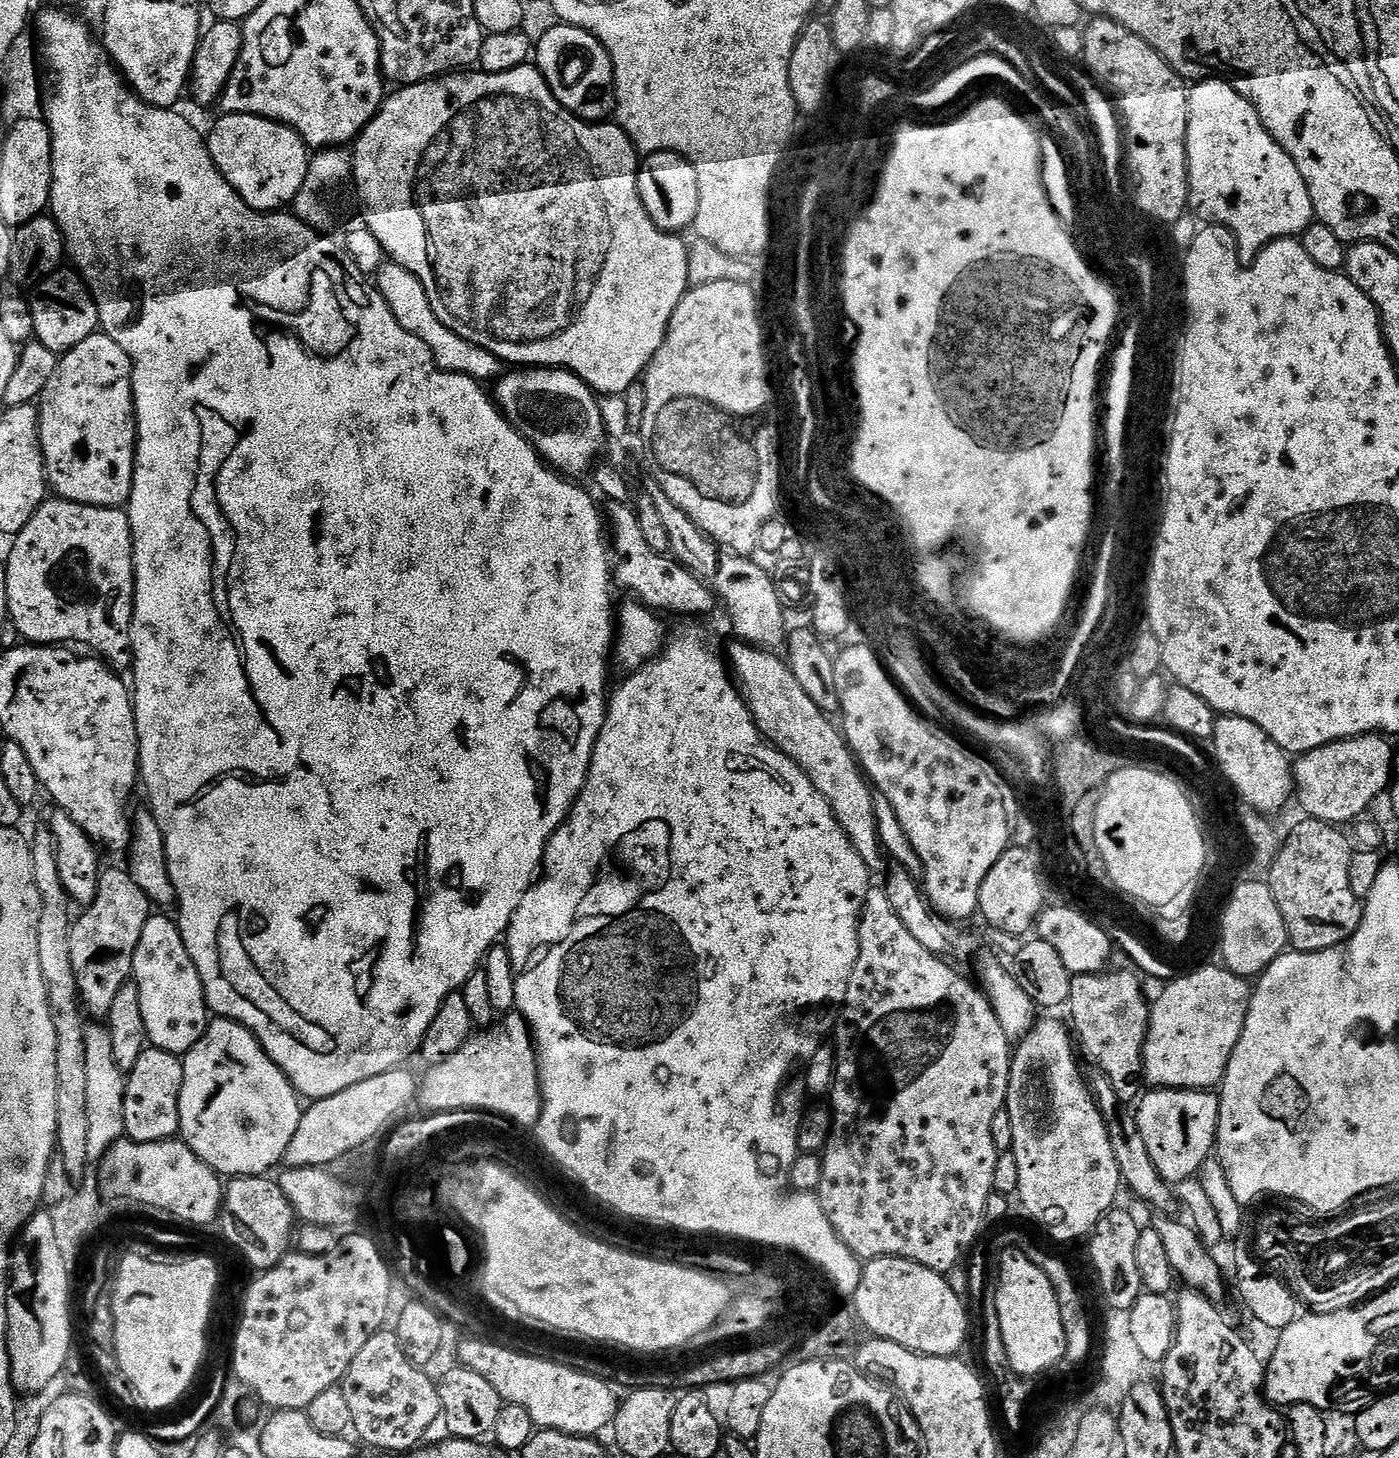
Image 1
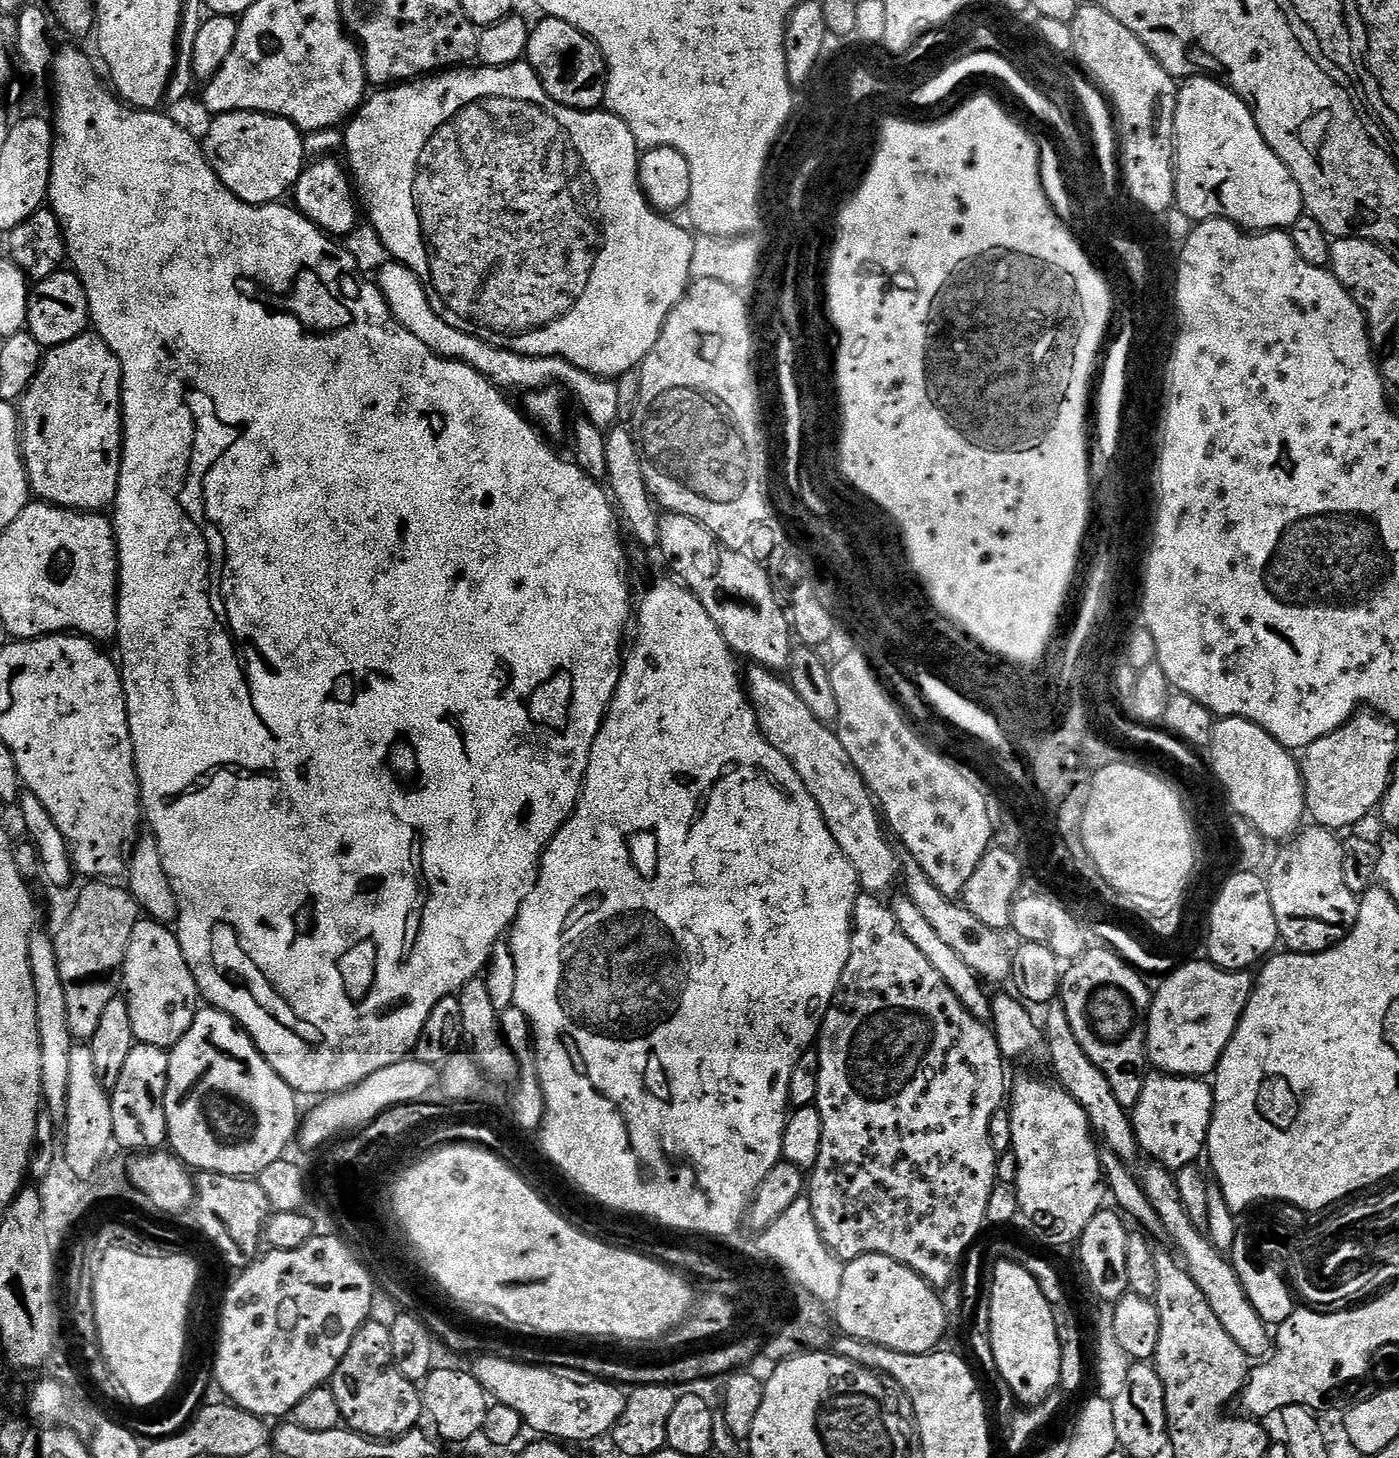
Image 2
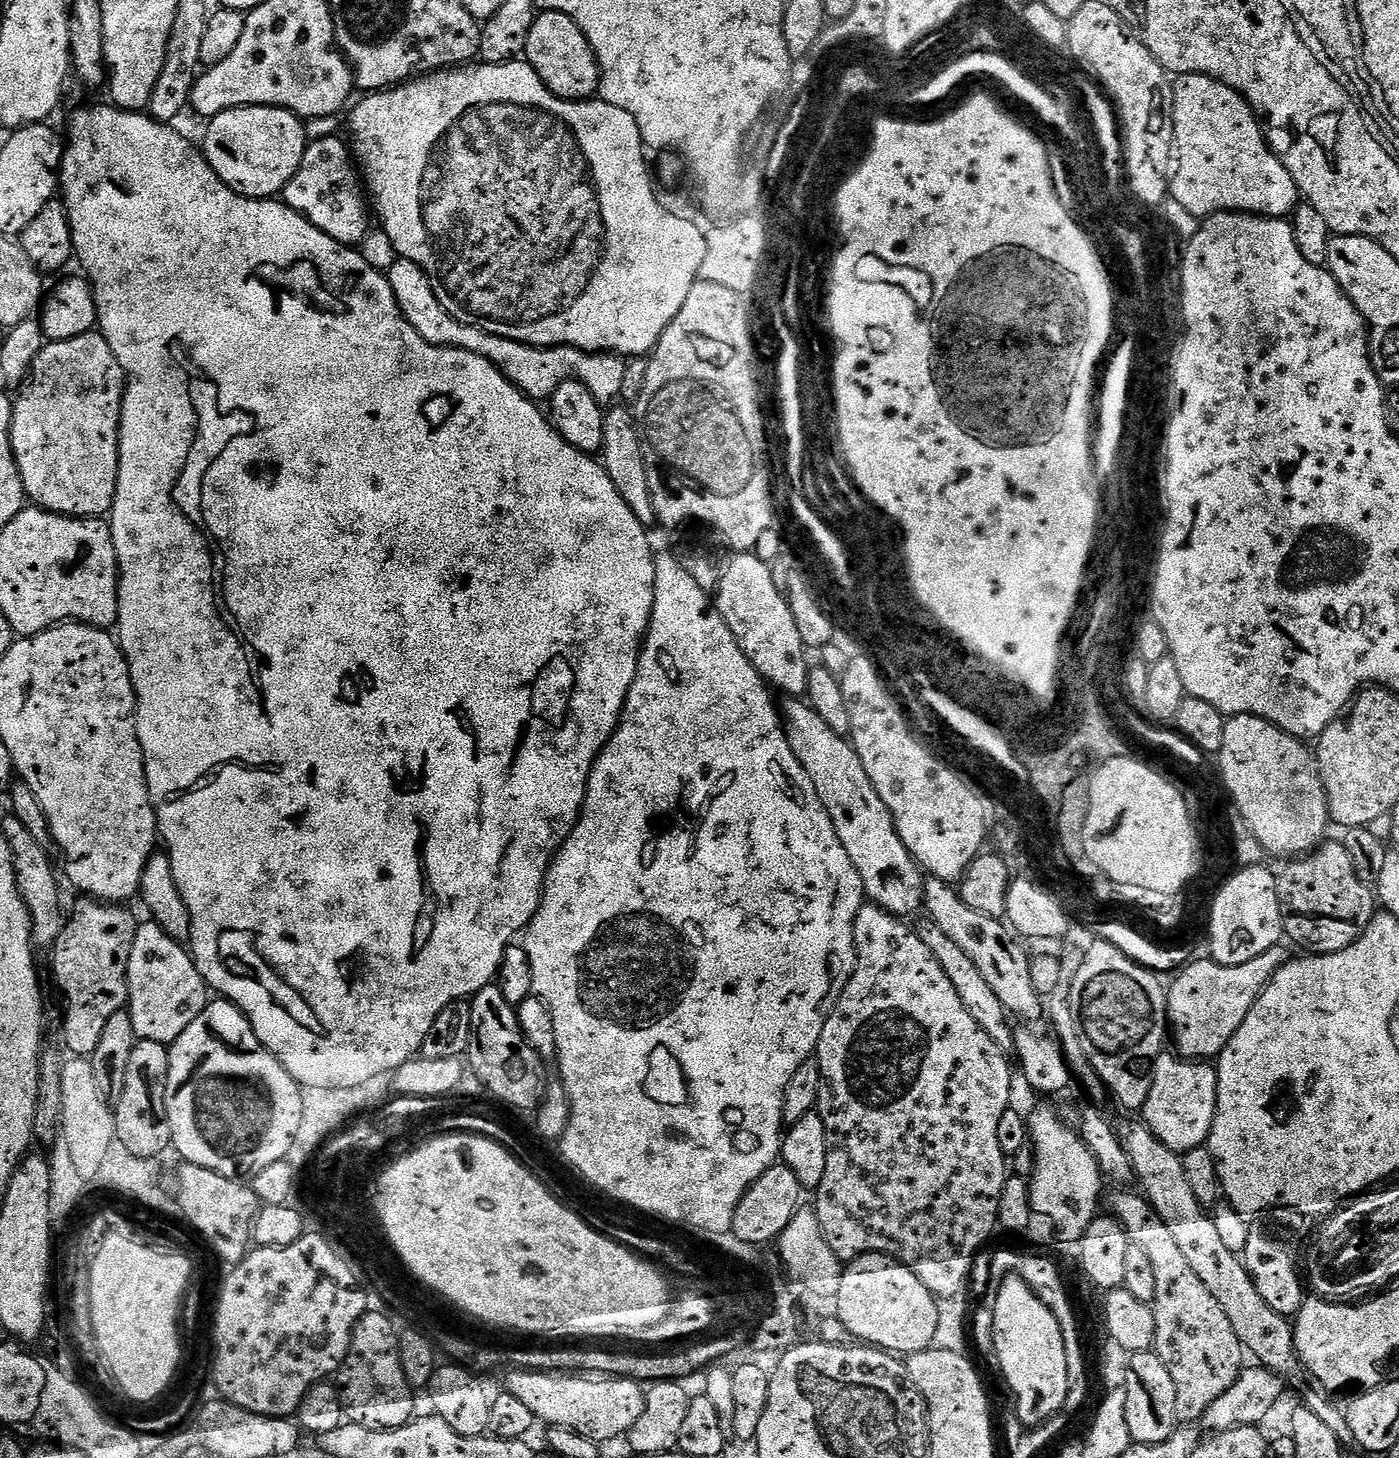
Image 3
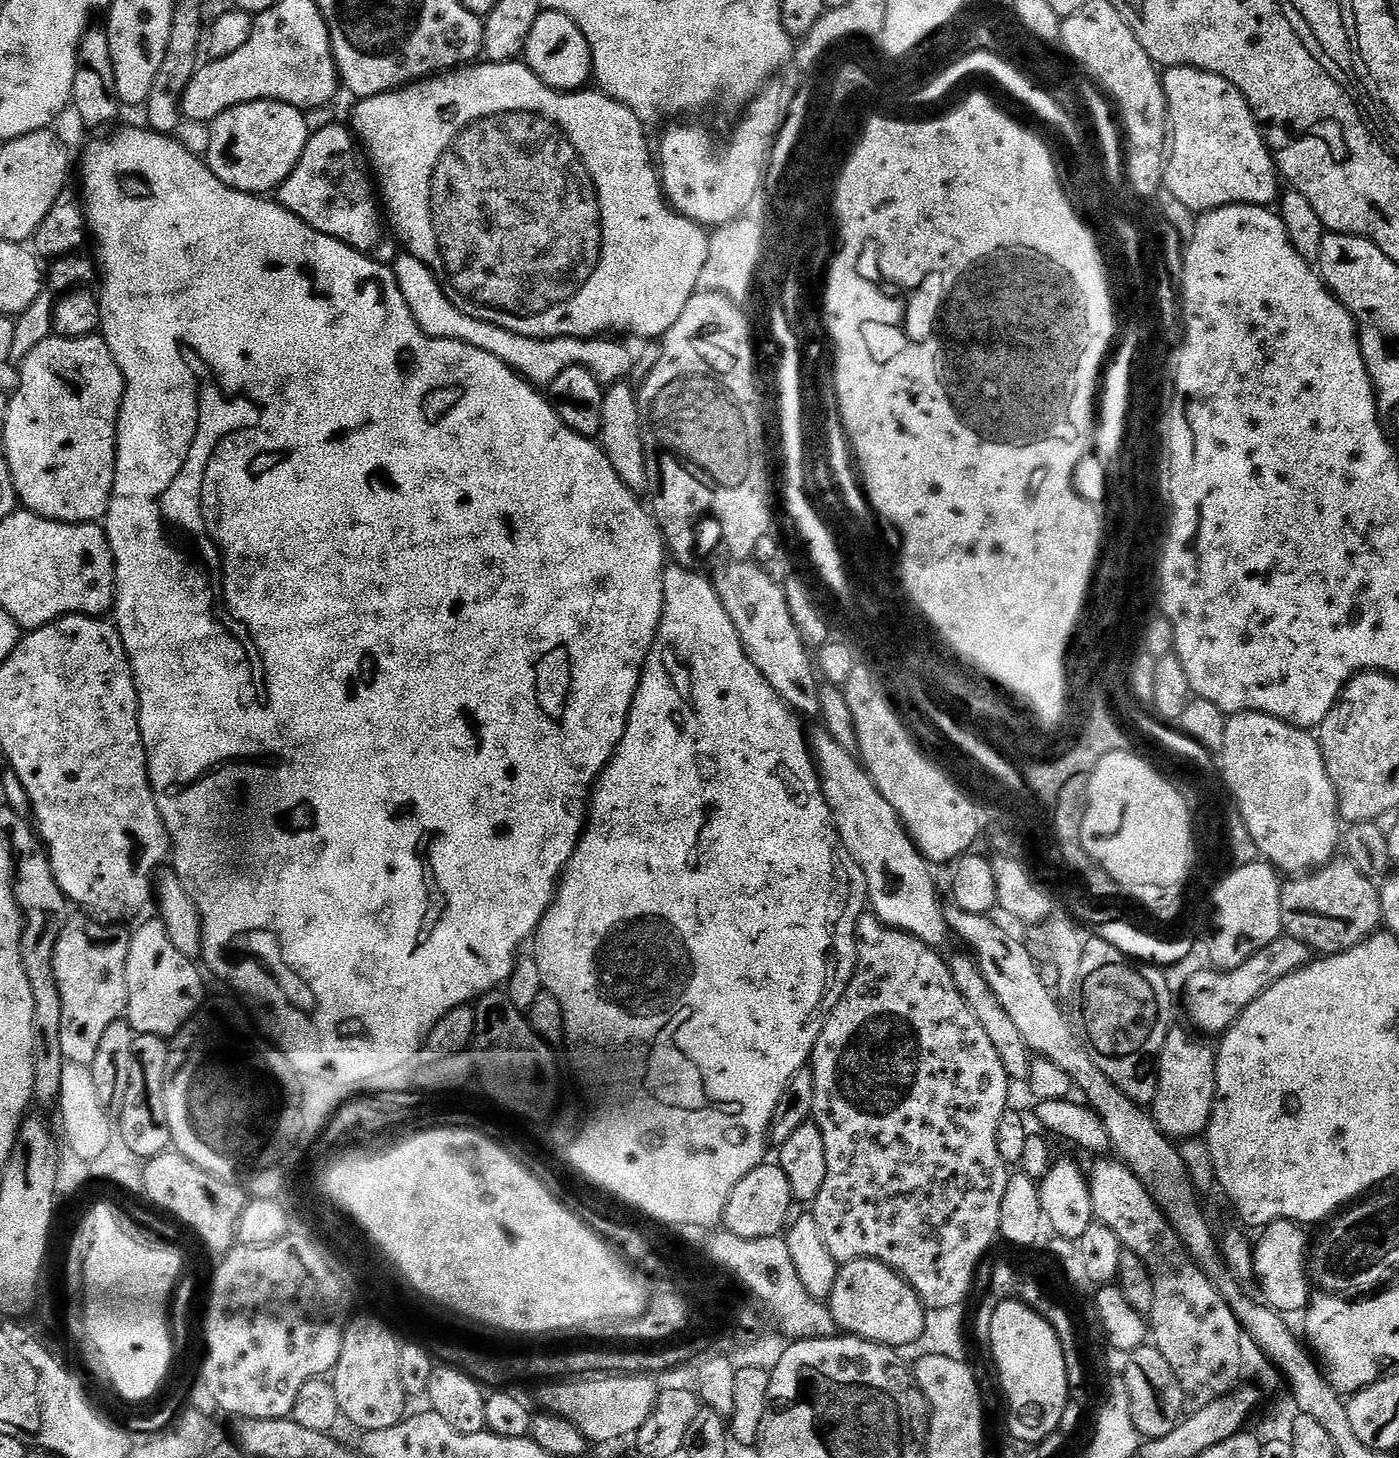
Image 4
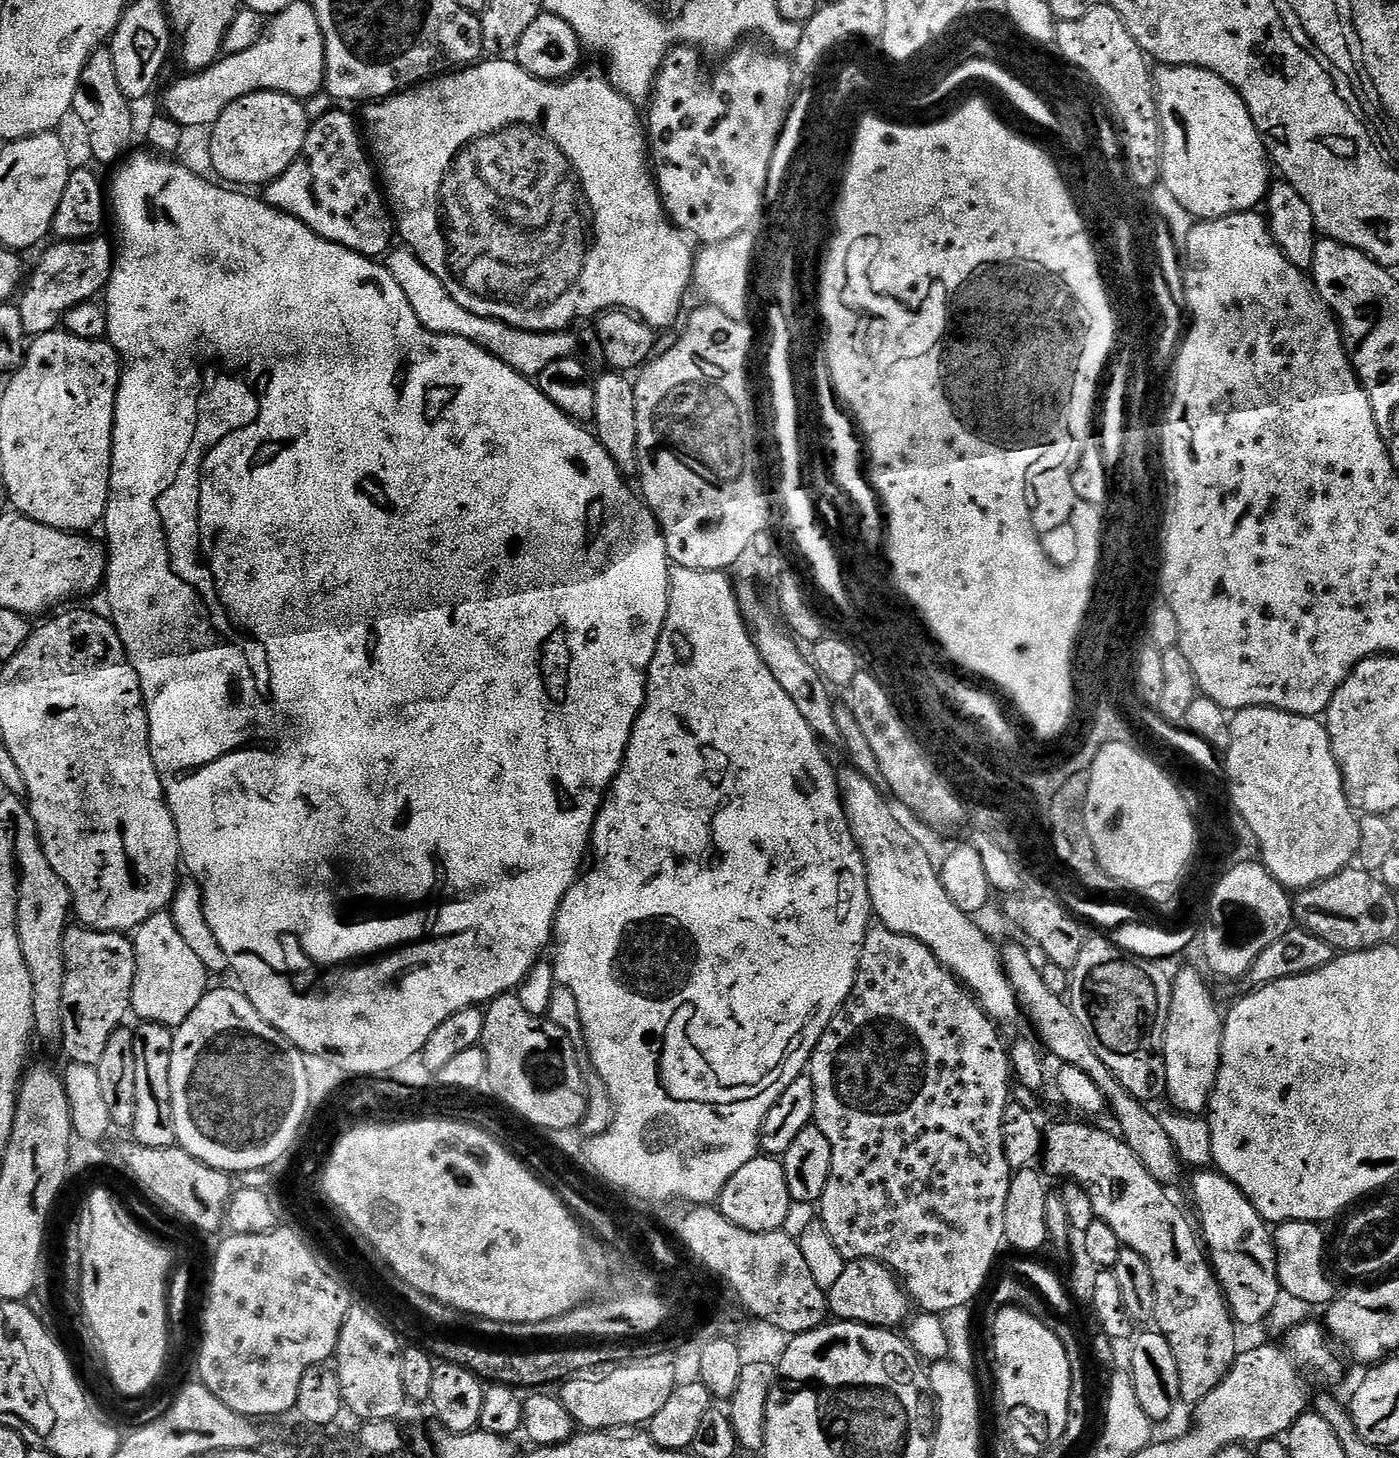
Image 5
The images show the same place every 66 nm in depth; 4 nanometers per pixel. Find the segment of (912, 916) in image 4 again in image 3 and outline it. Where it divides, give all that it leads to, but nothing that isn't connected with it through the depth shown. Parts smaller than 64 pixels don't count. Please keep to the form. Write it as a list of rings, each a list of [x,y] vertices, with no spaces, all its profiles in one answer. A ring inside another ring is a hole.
[[[800,698],[785,699],[782,723],[790,746],[802,762],[802,770],[814,782],[822,806],[832,816],[834,830],[862,878],[865,897],[892,915],[909,918],[920,912],[924,903],[926,876],[916,859],[906,850],[886,802],[878,798],[874,782],[866,774],[858,754],[845,737],[839,736],[812,708]]]

